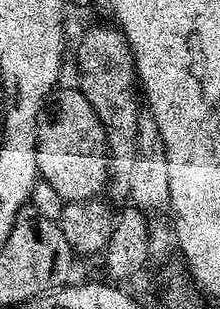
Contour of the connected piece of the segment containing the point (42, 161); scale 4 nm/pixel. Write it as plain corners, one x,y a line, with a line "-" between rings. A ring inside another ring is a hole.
58,87
46,99
37,113
37,170
40,179
51,182
55,194
66,200
93,200
106,191
109,182
109,151
105,149
105,131
99,122
99,114
91,110
91,102
82,94
80,88

